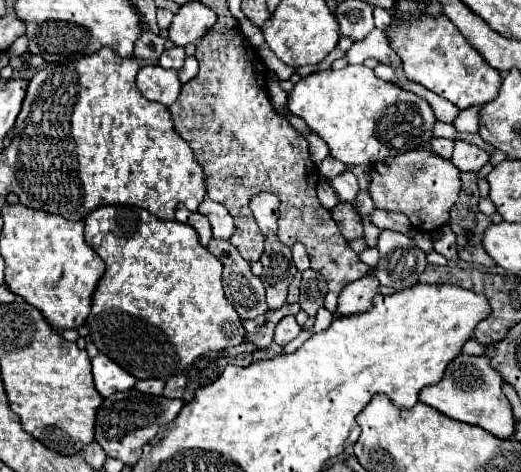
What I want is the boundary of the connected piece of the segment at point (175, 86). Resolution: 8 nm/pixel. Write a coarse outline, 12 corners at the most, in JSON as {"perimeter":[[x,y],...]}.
{"perimeter":[[147,65],[137,87],[167,107],[181,91],[177,73]]}

